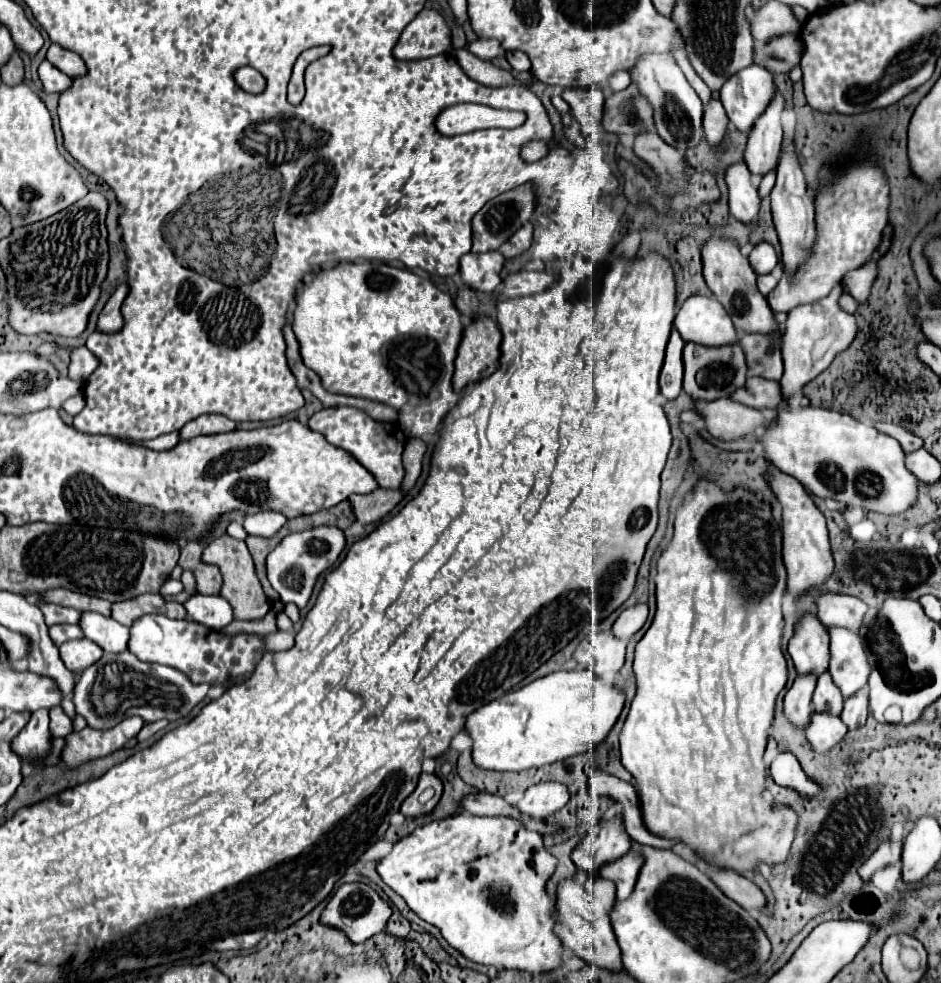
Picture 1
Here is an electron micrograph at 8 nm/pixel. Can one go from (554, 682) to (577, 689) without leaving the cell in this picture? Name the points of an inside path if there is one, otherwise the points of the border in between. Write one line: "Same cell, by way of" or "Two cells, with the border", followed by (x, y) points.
Same cell, by way of (573, 693)

